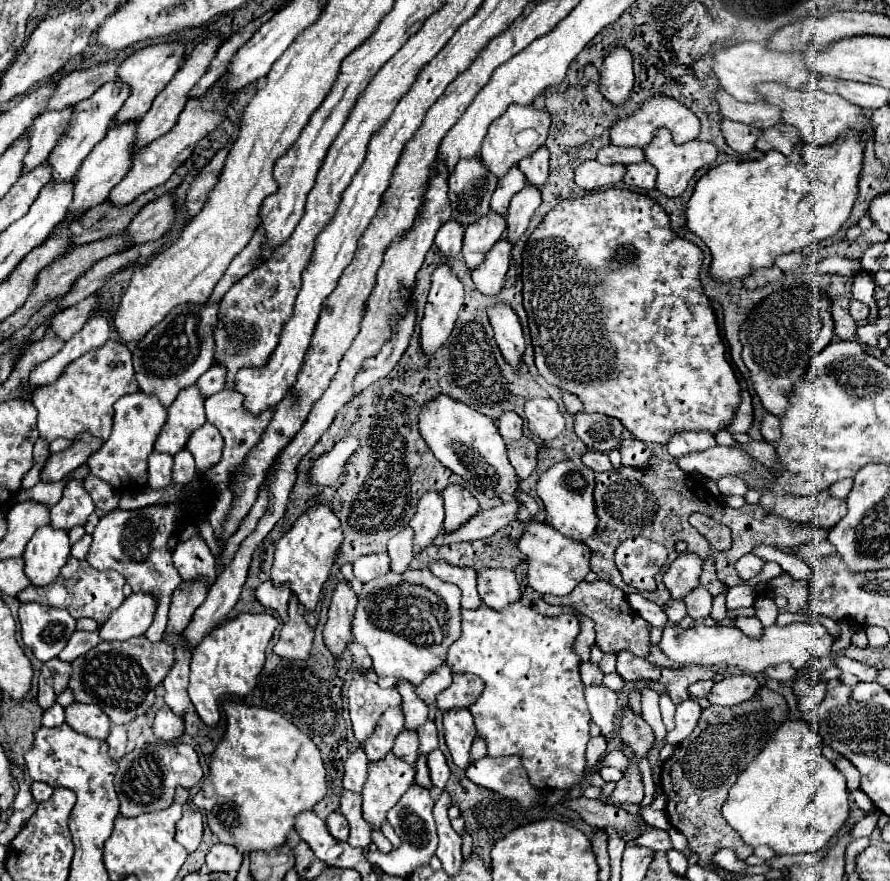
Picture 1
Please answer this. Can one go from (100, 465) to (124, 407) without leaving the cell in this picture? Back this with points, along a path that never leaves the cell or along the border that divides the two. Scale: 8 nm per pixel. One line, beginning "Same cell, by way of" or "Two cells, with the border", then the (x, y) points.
Same cell, by way of (110, 445), (120, 420)

